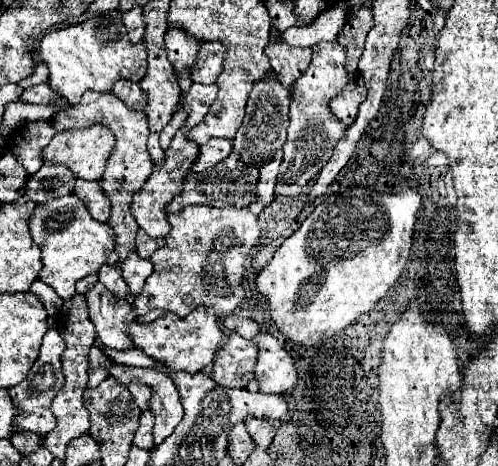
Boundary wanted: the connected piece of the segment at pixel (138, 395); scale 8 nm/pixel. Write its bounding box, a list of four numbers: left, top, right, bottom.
[128,383,154,411]

